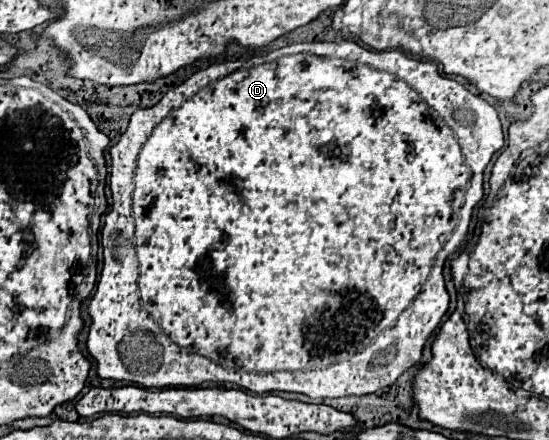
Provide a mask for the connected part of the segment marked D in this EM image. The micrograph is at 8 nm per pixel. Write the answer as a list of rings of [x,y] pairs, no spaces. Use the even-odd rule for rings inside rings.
[[[353,40],[302,42],[293,43],[265,55],[256,54],[249,60],[214,63],[205,70],[199,70],[177,88],[171,88],[155,106],[133,112],[127,132],[119,138],[117,144],[109,148],[109,156],[111,156],[109,188],[113,194],[113,204],[105,216],[105,224],[101,230],[103,270],[97,282],[95,296],[87,304],[91,324],[89,324],[89,336],[85,346],[87,346],[87,352],[97,362],[97,376],[125,380],[147,388],[199,386],[203,382],[233,382],[253,394],[267,394],[267,392],[281,390],[281,392],[305,394],[309,398],[365,396],[393,384],[407,368],[421,362],[421,350],[427,338],[439,326],[441,318],[449,308],[449,294],[443,282],[443,264],[467,238],[473,206],[483,198],[483,170],[489,164],[491,156],[503,146],[503,142],[505,140],[501,132],[501,122],[497,118],[495,108],[489,102],[471,94],[457,80],[441,76],[435,62],[407,56],[401,50],[371,52],[369,48],[359,46]],[[125,340],[127,340],[127,362],[121,350]]]

